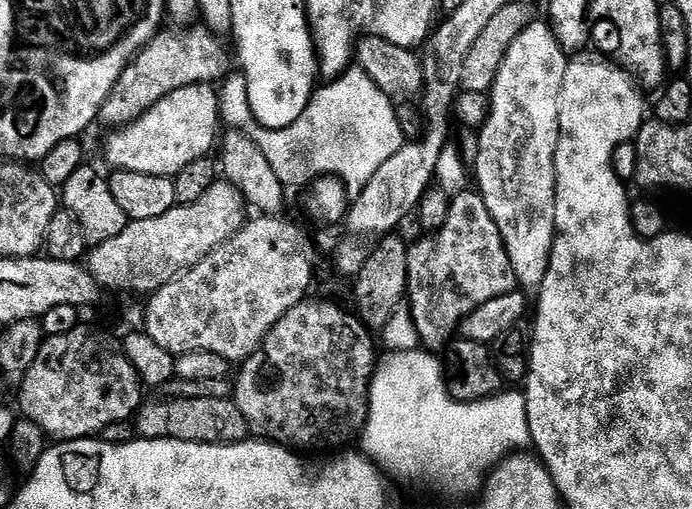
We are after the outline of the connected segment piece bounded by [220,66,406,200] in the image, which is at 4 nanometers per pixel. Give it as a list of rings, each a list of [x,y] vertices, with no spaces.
[[[359,66],[349,67],[348,71],[333,79],[329,84],[331,84],[329,87],[323,85],[313,93],[302,117],[298,118],[298,122],[292,123],[282,131],[271,131],[262,127],[254,118],[253,111],[250,110],[248,80],[245,79],[243,73],[236,72],[234,75],[231,73],[223,83],[222,87],[224,88],[221,87],[220,90],[221,119],[226,124],[229,123],[228,126],[231,129],[236,129],[249,137],[266,154],[279,180],[289,187],[304,183],[310,174],[308,169],[302,168],[302,154],[314,151],[328,153],[329,158],[332,159],[330,162],[331,173],[344,184],[347,199],[353,200],[361,196],[364,187],[378,172],[378,168],[398,153],[406,141],[397,120],[397,107],[392,98],[386,95]]]

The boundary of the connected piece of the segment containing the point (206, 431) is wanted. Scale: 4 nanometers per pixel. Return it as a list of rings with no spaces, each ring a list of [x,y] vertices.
[[[160,398],[157,404],[145,403],[134,417],[137,437],[145,440],[185,440],[199,444],[240,444],[249,439],[250,429],[244,409],[229,398]]]

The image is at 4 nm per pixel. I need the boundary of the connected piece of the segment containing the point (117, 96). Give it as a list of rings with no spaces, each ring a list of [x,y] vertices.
[[[204,26],[171,31],[157,32],[156,37],[131,61],[132,64],[125,67],[120,81],[112,88],[98,117],[99,123],[105,124],[105,129],[115,130],[134,123],[174,90],[225,79],[224,48],[220,45],[222,40],[219,35]]]

